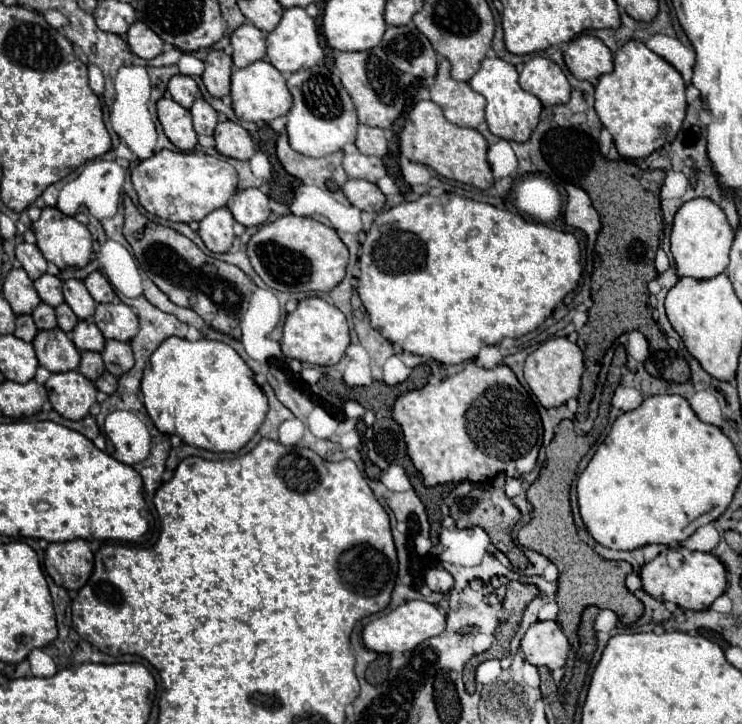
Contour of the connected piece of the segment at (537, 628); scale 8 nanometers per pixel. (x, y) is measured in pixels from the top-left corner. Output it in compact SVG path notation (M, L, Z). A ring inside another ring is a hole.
M536 622L526 630L520 648L530 664L556 670L564 666L570 644L556 622Z

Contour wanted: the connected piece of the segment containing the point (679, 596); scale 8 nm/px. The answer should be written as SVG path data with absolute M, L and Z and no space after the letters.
M682 546L678 548L678 552L684 558L682 566L678 570L668 564L668 560L666 560L668 552L660 552L654 560L650 560L648 564L642 566L640 578L642 578L642 584L644 584L644 592L654 596L654 598L674 602L674 604L678 604L680 608L686 608L686 610L706 610L720 594L724 594L724 590L726 590L726 570L720 564L720 560L710 552L690 552Z

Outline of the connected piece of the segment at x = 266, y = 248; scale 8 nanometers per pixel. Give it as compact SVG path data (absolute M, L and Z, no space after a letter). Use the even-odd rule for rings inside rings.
M288 214L260 226L248 242L248 258L264 284L278 292L330 292L346 274L348 248L334 228Z

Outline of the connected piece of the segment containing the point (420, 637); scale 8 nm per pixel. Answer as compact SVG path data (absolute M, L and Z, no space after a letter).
M410 600L406 604L400 604L398 608L381 614L380 618L368 622L362 630L364 646L378 652L378 654L392 654L392 652L406 652L414 650L424 640L438 636L446 628L446 618L438 610L436 604L428 604L424 600Z

